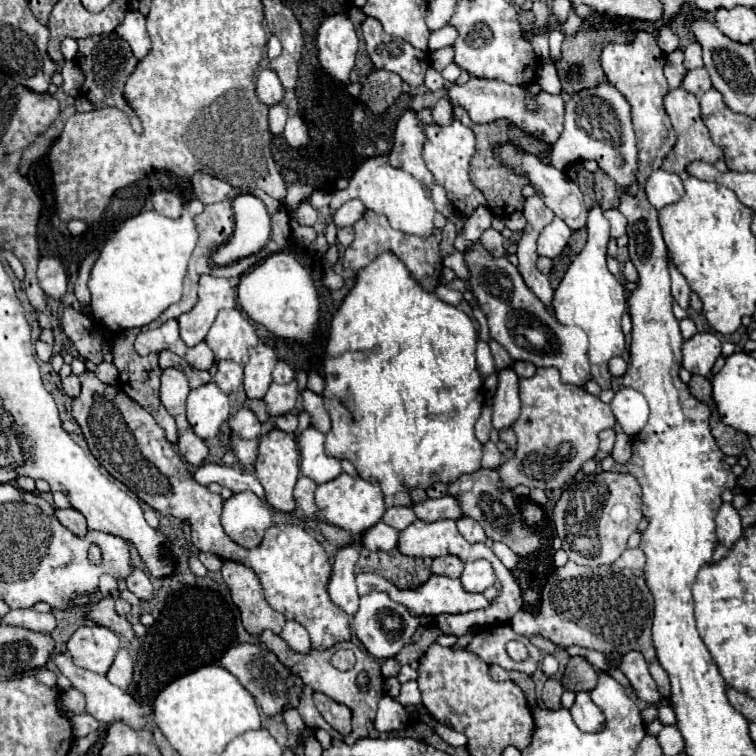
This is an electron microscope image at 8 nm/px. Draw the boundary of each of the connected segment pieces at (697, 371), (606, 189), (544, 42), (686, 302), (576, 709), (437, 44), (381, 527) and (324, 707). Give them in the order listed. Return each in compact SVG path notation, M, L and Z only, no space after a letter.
M696 333L682 345L682 367L688 369L692 375L706 377L712 371L714 361L720 357L720 353L722 343L714 333Z
M600 169L594 173L594 191L602 209L612 209L618 205L616 183L612 183L612 179Z
M550 29L548 31L540 31L540 35L532 37L532 41L530 41L540 61L550 61L550 53L548 53L548 33L550 33Z
M670 263L670 277L672 277L672 297L682 309L688 309L690 307L690 287L686 279L680 275L680 271L674 267L674 263Z
M584 691L576 693L576 701L574 701L570 713L572 713L574 723L582 731L588 731L588 733L598 731L602 727L602 723L604 723L602 711L592 703L592 699L588 697L588 693L584 693Z
M444 25L442 29L430 33L430 49L436 51L436 49L442 49L442 47L448 47L448 45L452 45L456 41L456 37L458 37L456 27Z
M380 521L370 529L366 529L360 539L362 539L362 545L368 547L370 551L390 551L398 543L398 531Z
M314 693L314 703L318 707L318 711L322 713L322 717L342 735L348 735L350 729L350 717L352 711L348 711L348 707L344 707L342 703L336 703L334 699L328 699L322 693Z

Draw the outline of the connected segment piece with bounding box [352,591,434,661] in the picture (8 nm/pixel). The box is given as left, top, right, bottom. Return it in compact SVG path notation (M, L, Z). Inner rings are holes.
M372 591L372 593L360 597L360 609L358 609L358 613L354 615L352 627L354 627L356 635L358 635L358 639L362 641L362 645L368 649L368 653L372 653L376 659L384 661L384 659L394 657L404 645L408 645L410 639L412 639L412 635L416 633L416 629L418 629L422 623L426 625L426 623L432 623L432 621L434 621L432 615L430 615L430 617L412 615L404 605L392 601L392 599L388 597L388 593L384 593L384 591ZM386 615L392 615L392 617L398 615L398 617L400 617L400 619L398 619L398 631L392 631L392 629L382 627L380 619L386 617Z

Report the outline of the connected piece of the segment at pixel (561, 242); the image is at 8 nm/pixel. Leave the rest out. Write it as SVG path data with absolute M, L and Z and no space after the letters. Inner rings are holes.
M556 217L550 225L546 225L546 227L540 231L536 253L554 259L554 257L560 255L560 251L566 247L570 235L572 235L572 229L570 229L562 219Z

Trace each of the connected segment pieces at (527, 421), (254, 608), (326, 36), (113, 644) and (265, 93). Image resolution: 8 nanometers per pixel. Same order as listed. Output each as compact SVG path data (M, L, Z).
M552 367L536 369L532 377L520 379L518 385L522 411L512 427L518 437L518 449L514 457L498 469L500 479L506 489L514 489L516 485L526 485L530 489L538 487L544 491L560 489L574 477L584 461L596 455L598 433L616 423L612 409L582 387L564 383L560 373Z
M224 561L222 577L230 587L232 601L240 609L248 633L260 635L264 629L272 629L274 633L282 631L286 619L266 603L260 579L250 567L236 561Z
M346 13L326 17L318 29L318 61L320 67L338 83L348 83L354 69L358 37Z
M102 625L80 627L68 641L68 653L78 667L106 675L116 651L120 649L120 637Z
M272 69L260 71L260 75L256 79L256 95L258 95L260 103L264 103L268 107L272 107L272 105L282 101L284 87L282 87L278 75Z

